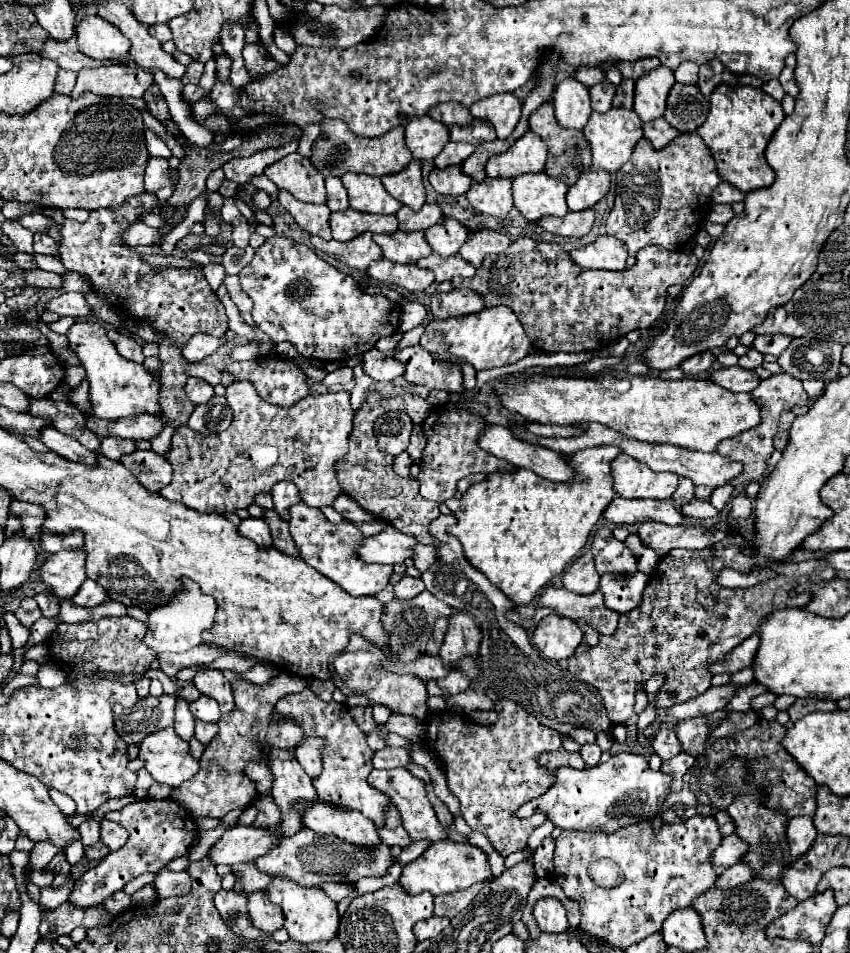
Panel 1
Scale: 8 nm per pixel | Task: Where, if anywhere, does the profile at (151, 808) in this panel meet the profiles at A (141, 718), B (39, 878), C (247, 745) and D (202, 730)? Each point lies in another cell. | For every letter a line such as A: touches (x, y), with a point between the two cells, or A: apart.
A: apart
B: apart
C: touches (183, 807)
D: apart

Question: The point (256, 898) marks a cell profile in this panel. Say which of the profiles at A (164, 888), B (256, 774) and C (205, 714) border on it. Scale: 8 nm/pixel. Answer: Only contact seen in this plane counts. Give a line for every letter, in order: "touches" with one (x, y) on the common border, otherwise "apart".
A: apart
B: apart
C: apart

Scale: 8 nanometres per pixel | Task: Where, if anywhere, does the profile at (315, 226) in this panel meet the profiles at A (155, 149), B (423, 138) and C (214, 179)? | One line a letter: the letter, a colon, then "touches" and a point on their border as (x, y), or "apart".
A: apart
B: apart
C: apart

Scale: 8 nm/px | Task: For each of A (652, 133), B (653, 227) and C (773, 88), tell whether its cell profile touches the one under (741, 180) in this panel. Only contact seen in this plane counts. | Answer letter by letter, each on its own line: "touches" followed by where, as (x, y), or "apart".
A: apart
B: touches (710, 154)
C: touches (769, 95)

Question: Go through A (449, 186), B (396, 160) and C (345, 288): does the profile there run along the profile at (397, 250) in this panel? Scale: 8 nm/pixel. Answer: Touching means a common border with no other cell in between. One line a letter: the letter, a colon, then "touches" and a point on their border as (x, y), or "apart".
A: apart
B: apart
C: apart

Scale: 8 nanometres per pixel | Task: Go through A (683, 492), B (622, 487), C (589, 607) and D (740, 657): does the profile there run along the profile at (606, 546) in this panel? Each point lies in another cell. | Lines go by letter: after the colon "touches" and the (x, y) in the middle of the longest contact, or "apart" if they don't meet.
A: apart
B: apart
C: apart
D: apart

